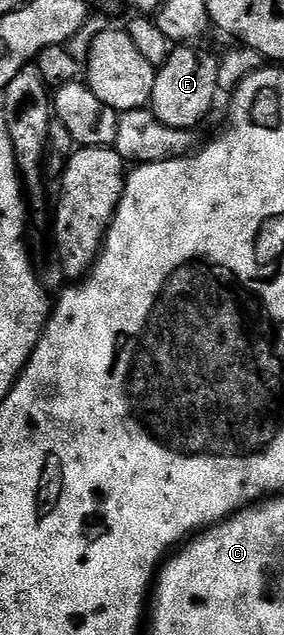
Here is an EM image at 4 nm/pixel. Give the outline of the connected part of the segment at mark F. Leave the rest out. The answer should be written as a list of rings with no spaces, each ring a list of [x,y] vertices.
[[[182,44],[171,49],[169,56],[157,67],[154,76],[154,87],[150,93],[149,109],[164,126],[173,130],[193,131],[210,114],[214,106],[214,97],[220,94],[218,88],[219,59],[209,58],[206,54]]]

